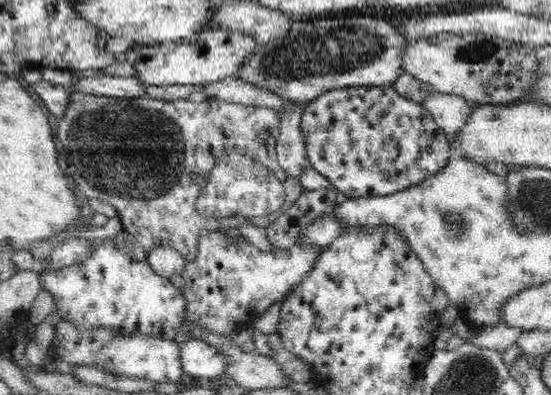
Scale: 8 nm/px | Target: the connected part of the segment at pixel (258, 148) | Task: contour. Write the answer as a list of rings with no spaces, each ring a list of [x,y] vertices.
[[[75,92],[71,95],[71,101],[69,101],[69,108],[63,119],[58,120],[57,125],[57,152],[59,152],[59,163],[61,164],[61,170],[67,171],[67,176],[71,177],[73,185],[77,183],[75,187],[76,193],[83,200],[99,199],[101,202],[110,204],[115,208],[116,214],[121,219],[122,226],[127,233],[132,234],[136,241],[144,246],[145,251],[149,254],[151,251],[155,251],[157,247],[172,247],[176,249],[185,259],[188,261],[195,261],[197,259],[197,253],[199,253],[199,243],[201,235],[205,235],[209,232],[207,227],[207,221],[202,218],[201,215],[195,209],[195,200],[199,197],[199,194],[203,191],[211,170],[216,166],[218,157],[225,153],[225,151],[239,150],[239,152],[245,152],[259,160],[259,162],[265,164],[265,166],[271,168],[273,173],[281,180],[283,187],[285,188],[286,199],[279,211],[275,211],[271,216],[265,216],[260,219],[255,217],[250,218],[251,223],[257,227],[269,227],[280,215],[283,215],[285,211],[291,209],[291,206],[299,199],[299,195],[303,193],[304,187],[301,185],[299,178],[289,176],[288,173],[279,166],[277,160],[277,135],[269,136],[267,139],[259,137],[263,129],[267,129],[271,133],[277,134],[281,131],[281,116],[280,113],[275,112],[270,108],[257,108],[256,106],[249,106],[239,102],[231,102],[229,100],[222,100],[217,98],[200,99],[198,101],[188,99],[176,99],[173,101],[160,100],[151,97],[133,97],[133,98],[118,98],[109,96],[100,96],[85,92]]]

